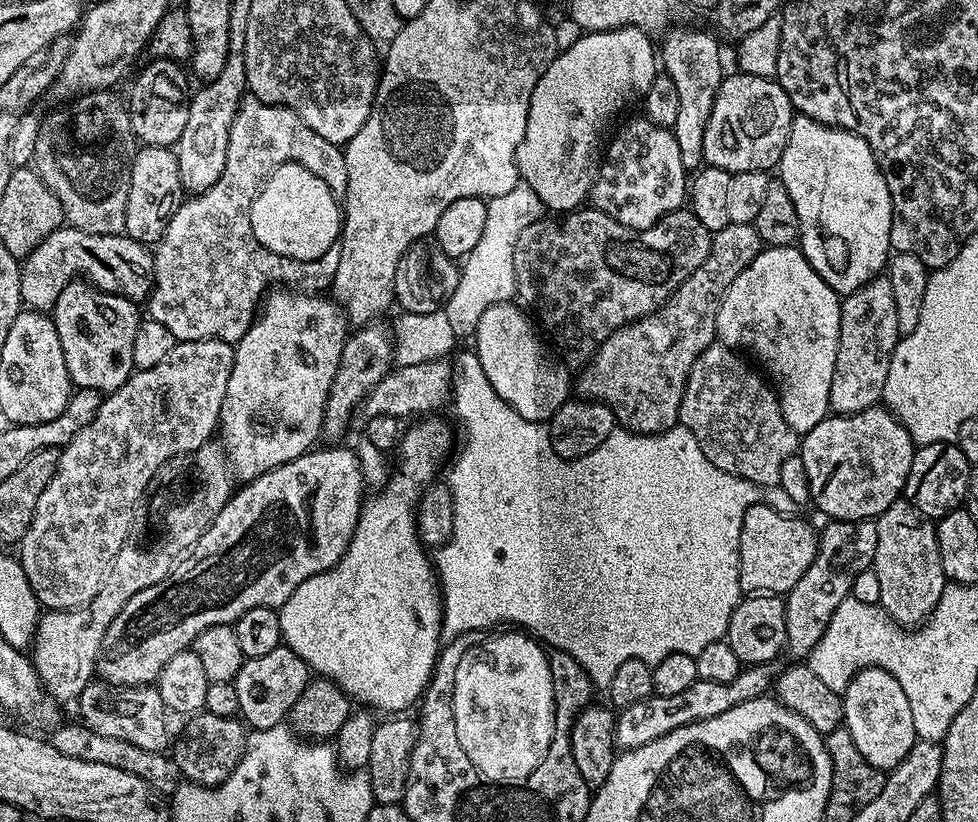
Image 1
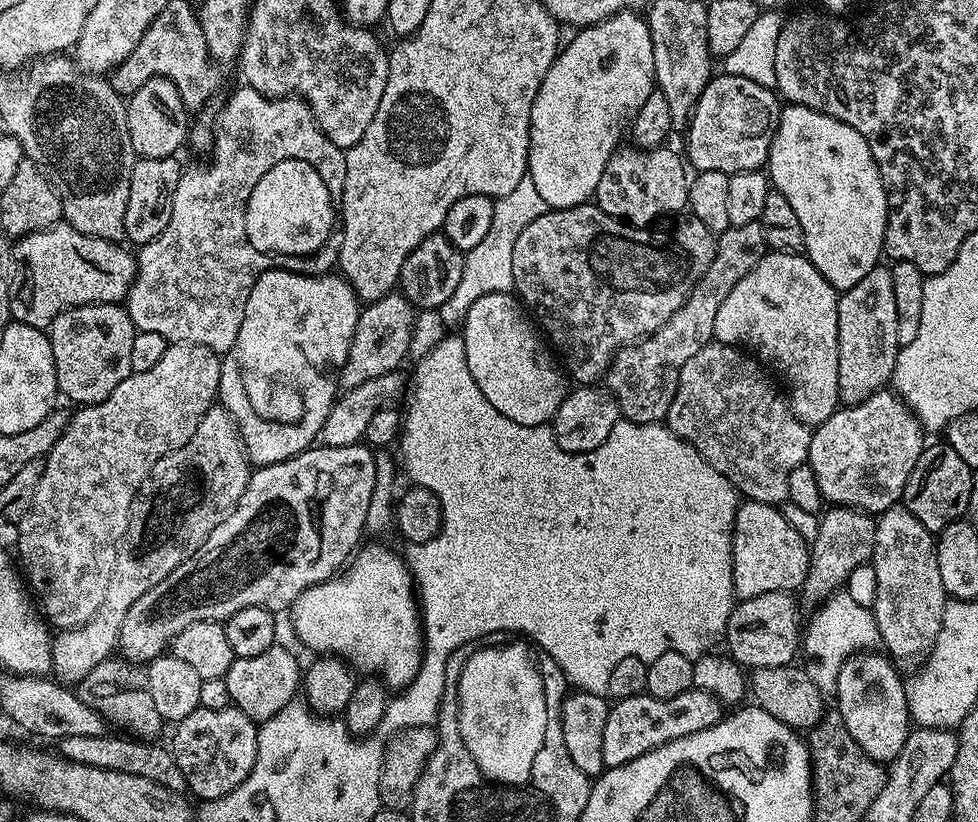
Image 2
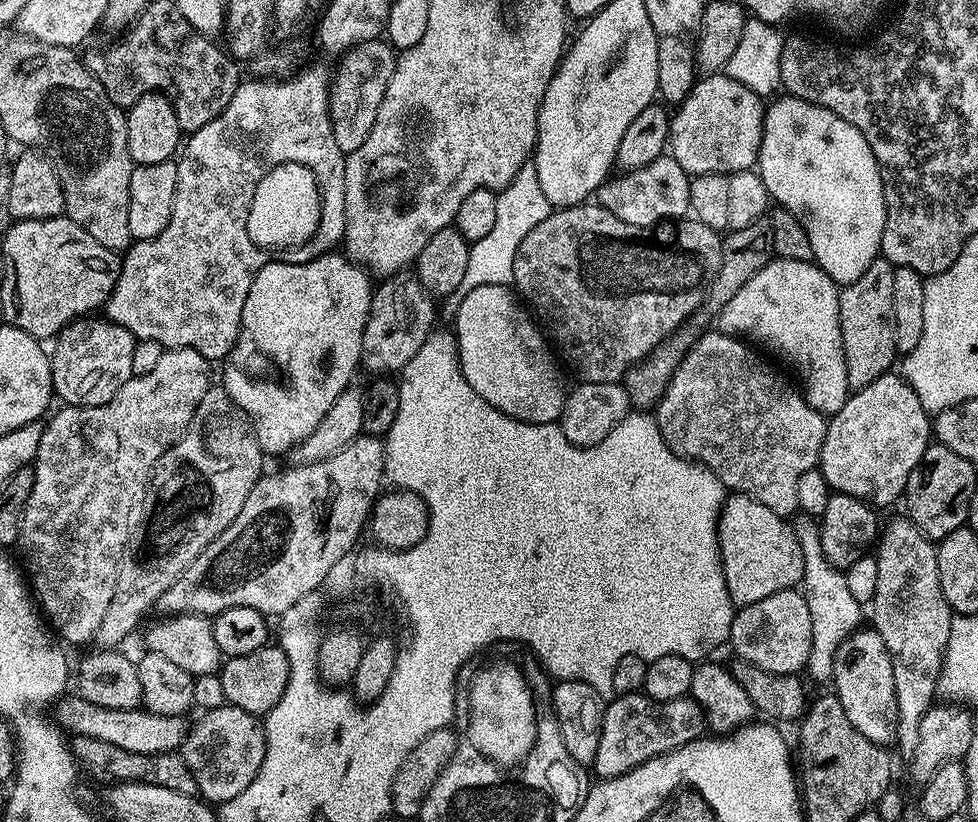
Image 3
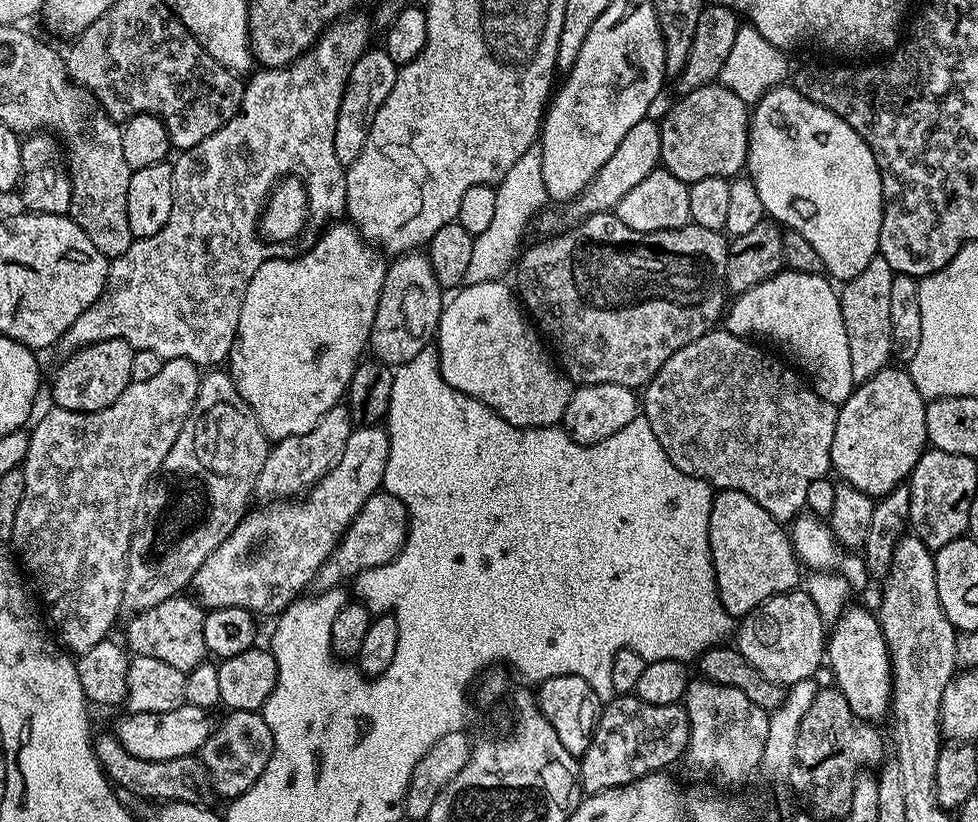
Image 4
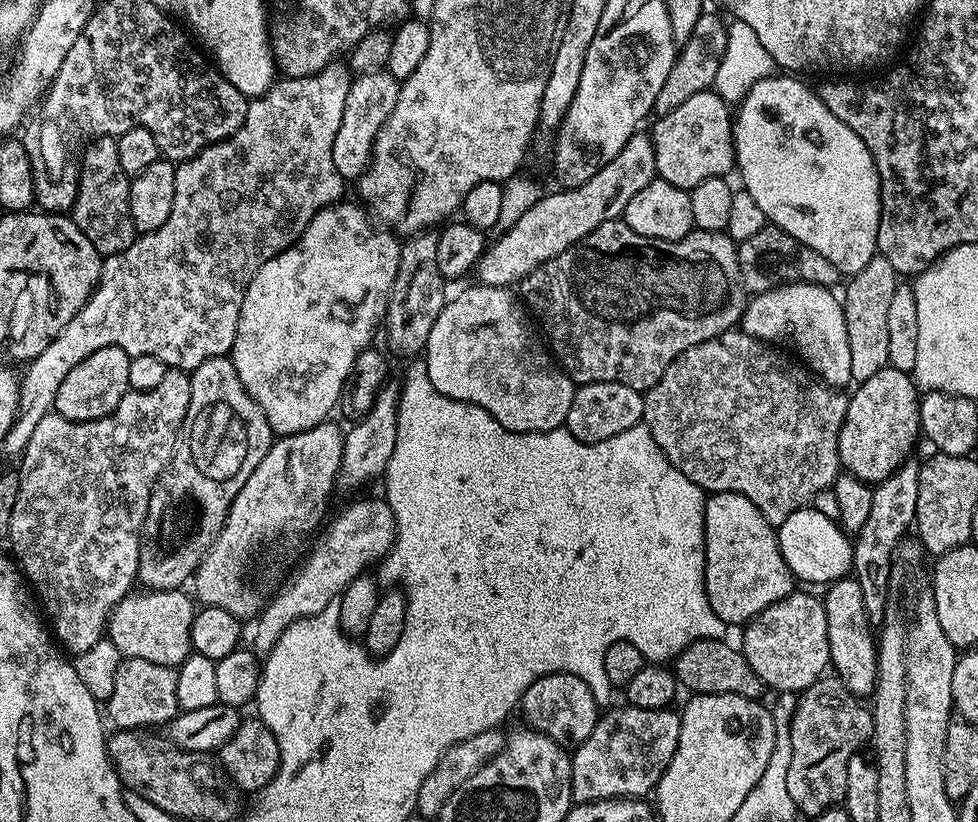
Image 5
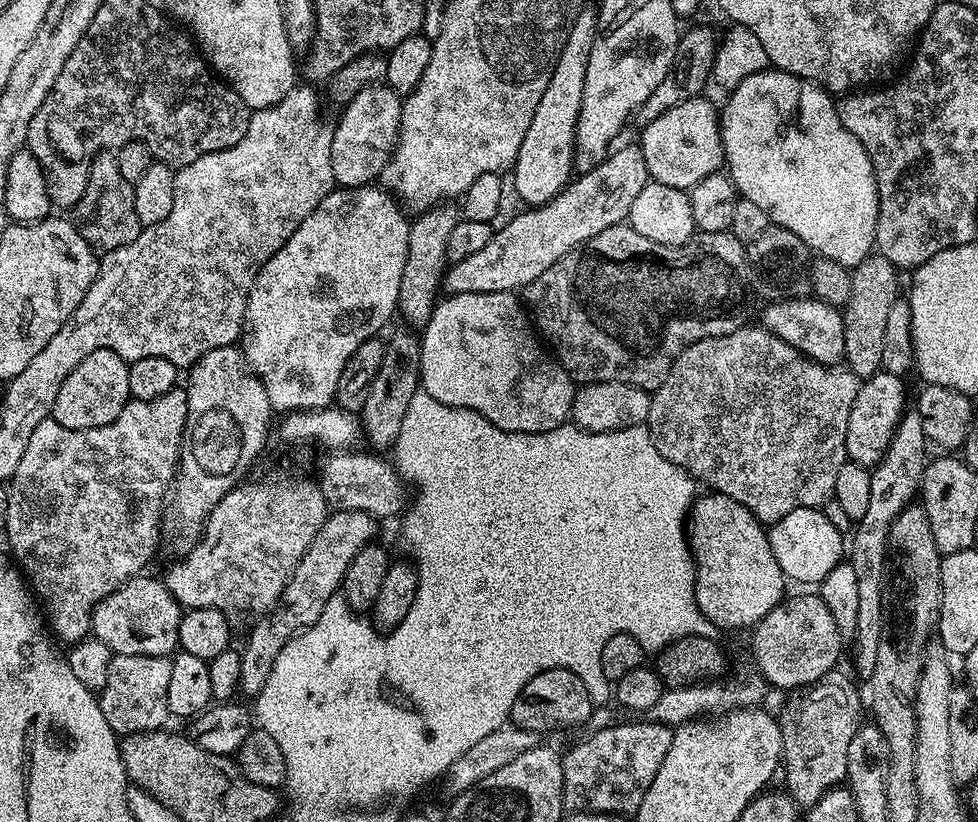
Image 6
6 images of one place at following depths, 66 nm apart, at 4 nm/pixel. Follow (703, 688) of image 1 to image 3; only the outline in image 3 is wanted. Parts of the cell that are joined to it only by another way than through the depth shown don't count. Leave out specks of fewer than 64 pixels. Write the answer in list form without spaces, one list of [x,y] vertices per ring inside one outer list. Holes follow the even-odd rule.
[[[640,692],[617,695],[605,707],[602,738],[598,738],[598,754],[594,754],[591,771],[596,771],[597,777],[605,780],[625,776],[631,768],[673,752],[675,748],[686,746],[692,740],[701,739],[703,732],[700,731],[705,731],[705,728],[704,712],[700,703],[693,700],[691,695],[678,698],[674,702],[658,702]]]

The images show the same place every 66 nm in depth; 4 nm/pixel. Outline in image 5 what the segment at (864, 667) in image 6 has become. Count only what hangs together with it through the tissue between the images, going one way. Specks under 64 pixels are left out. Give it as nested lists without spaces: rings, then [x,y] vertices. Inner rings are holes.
[[[909,458],[897,466],[894,474],[873,487],[874,502],[870,505],[866,526],[862,526],[852,545],[852,572],[858,586],[862,586],[862,602],[866,602],[866,614],[874,626],[884,623],[884,612],[888,609],[892,588],[892,555],[916,523],[920,466],[919,459]]]

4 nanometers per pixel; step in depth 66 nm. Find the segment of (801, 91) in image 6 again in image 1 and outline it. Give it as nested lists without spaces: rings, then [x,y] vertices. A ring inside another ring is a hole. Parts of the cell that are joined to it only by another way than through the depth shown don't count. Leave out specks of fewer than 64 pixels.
[[[793,115],[778,179],[790,190],[794,210],[798,210],[800,251],[836,293],[858,290],[885,271],[892,246],[890,190],[861,136],[819,124],[809,116]]]

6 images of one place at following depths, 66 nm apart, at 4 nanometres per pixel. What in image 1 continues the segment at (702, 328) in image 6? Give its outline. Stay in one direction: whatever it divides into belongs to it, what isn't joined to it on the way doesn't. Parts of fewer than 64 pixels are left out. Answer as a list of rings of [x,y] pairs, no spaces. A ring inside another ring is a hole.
[[[581,206],[575,212],[569,212],[560,219],[541,218],[535,220],[530,226],[526,226],[526,230],[522,230],[522,234],[518,237],[518,246],[514,246],[516,296],[531,309],[534,316],[534,311],[536,311],[537,317],[535,316],[535,319],[538,321],[539,327],[545,333],[548,331],[552,335],[553,341],[551,340],[551,343],[558,349],[559,355],[569,369],[579,370],[591,360],[592,355],[600,348],[600,344],[606,342],[606,338],[610,338],[610,334],[614,334],[622,326],[632,324],[635,320],[640,320],[644,316],[658,311],[672,297],[674,290],[678,290],[682,286],[682,282],[686,282],[686,278],[690,278],[690,274],[694,274],[694,270],[698,270],[698,266],[702,266],[702,262],[706,262],[706,258],[710,254],[712,237],[713,233],[708,232],[706,226],[702,226],[702,222],[698,222],[698,218],[694,218],[691,210],[677,210],[666,214],[655,226],[643,228],[642,230],[634,230],[630,226],[622,226],[622,222],[614,222],[614,218],[610,218],[610,214],[591,206]]]

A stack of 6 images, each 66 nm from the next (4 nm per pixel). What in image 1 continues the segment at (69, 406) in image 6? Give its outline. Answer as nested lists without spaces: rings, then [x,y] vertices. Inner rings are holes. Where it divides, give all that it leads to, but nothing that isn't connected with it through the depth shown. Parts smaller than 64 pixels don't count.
[[[80,278],[67,284],[62,294],[58,294],[50,315],[58,330],[68,377],[76,388],[101,394],[117,392],[132,375],[134,334],[138,334],[142,319],[136,308],[137,305],[125,296],[103,292]]]

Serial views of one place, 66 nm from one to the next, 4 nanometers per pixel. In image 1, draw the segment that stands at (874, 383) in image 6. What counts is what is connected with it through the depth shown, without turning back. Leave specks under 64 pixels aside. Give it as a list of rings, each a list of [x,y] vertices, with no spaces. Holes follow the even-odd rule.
[[[877,406],[849,416],[828,415],[814,430],[803,433],[798,455],[806,466],[806,478],[810,478],[811,503],[825,512],[828,520],[875,520],[895,500],[901,499],[916,449],[899,420],[887,407]]]

